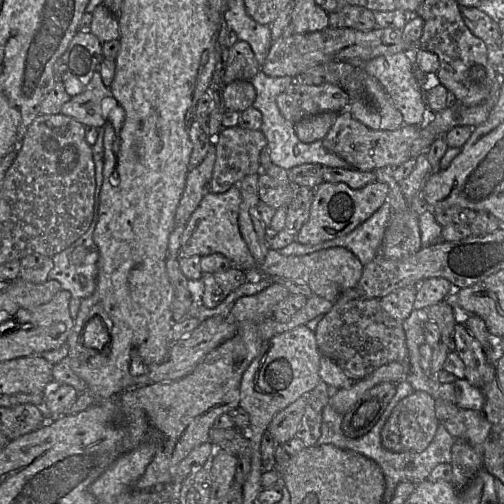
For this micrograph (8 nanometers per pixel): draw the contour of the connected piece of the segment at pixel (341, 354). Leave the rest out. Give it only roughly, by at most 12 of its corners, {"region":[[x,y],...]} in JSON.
{"region":[[338,297],[314,329],[354,381],[390,362],[408,373],[403,321],[379,299]]}

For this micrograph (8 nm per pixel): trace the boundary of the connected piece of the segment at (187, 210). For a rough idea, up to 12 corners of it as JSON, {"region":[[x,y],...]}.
{"region":[[211,145],[205,159],[188,171],[175,212],[175,225],[209,193],[216,161]]}

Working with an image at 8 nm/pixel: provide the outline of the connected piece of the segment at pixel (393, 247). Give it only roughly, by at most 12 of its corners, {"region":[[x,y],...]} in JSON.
{"region":[[426,152],[400,182],[393,167],[374,170],[388,186],[391,216],[380,255],[409,257],[422,248],[422,190],[434,170]]}

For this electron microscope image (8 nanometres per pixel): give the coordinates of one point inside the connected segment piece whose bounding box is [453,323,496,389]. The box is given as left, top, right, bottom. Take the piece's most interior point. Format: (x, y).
(479, 362)

